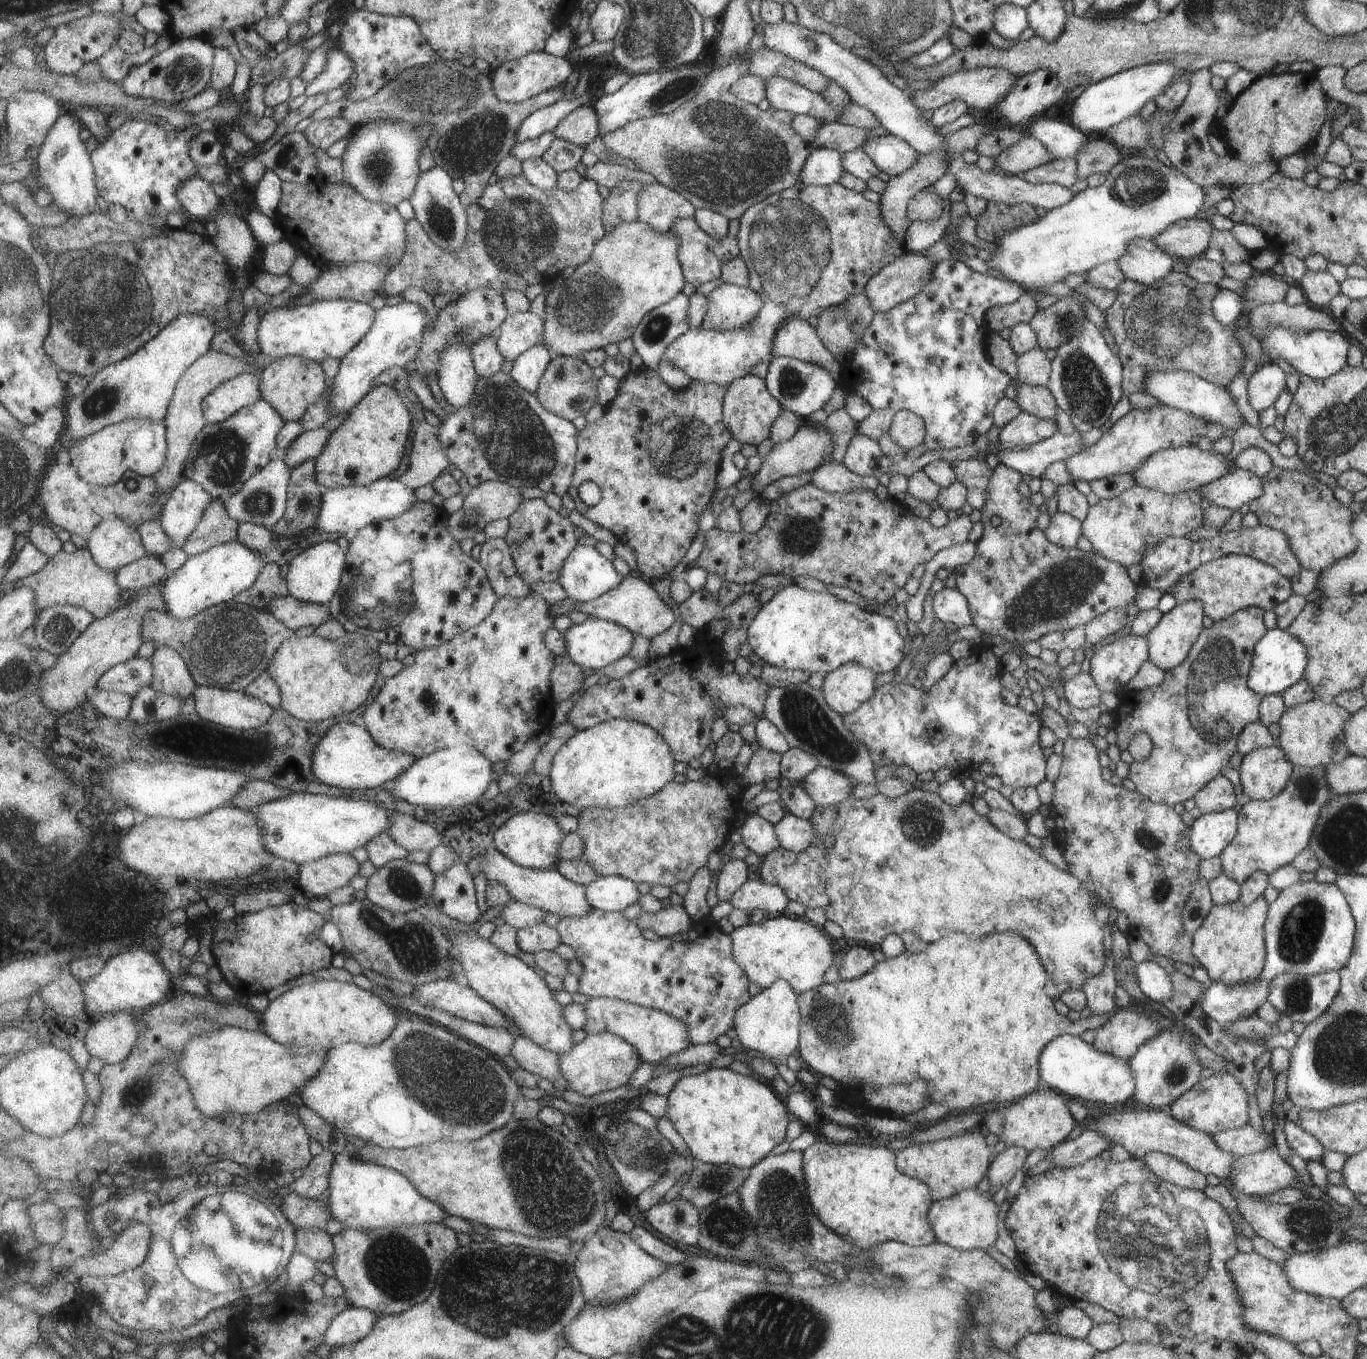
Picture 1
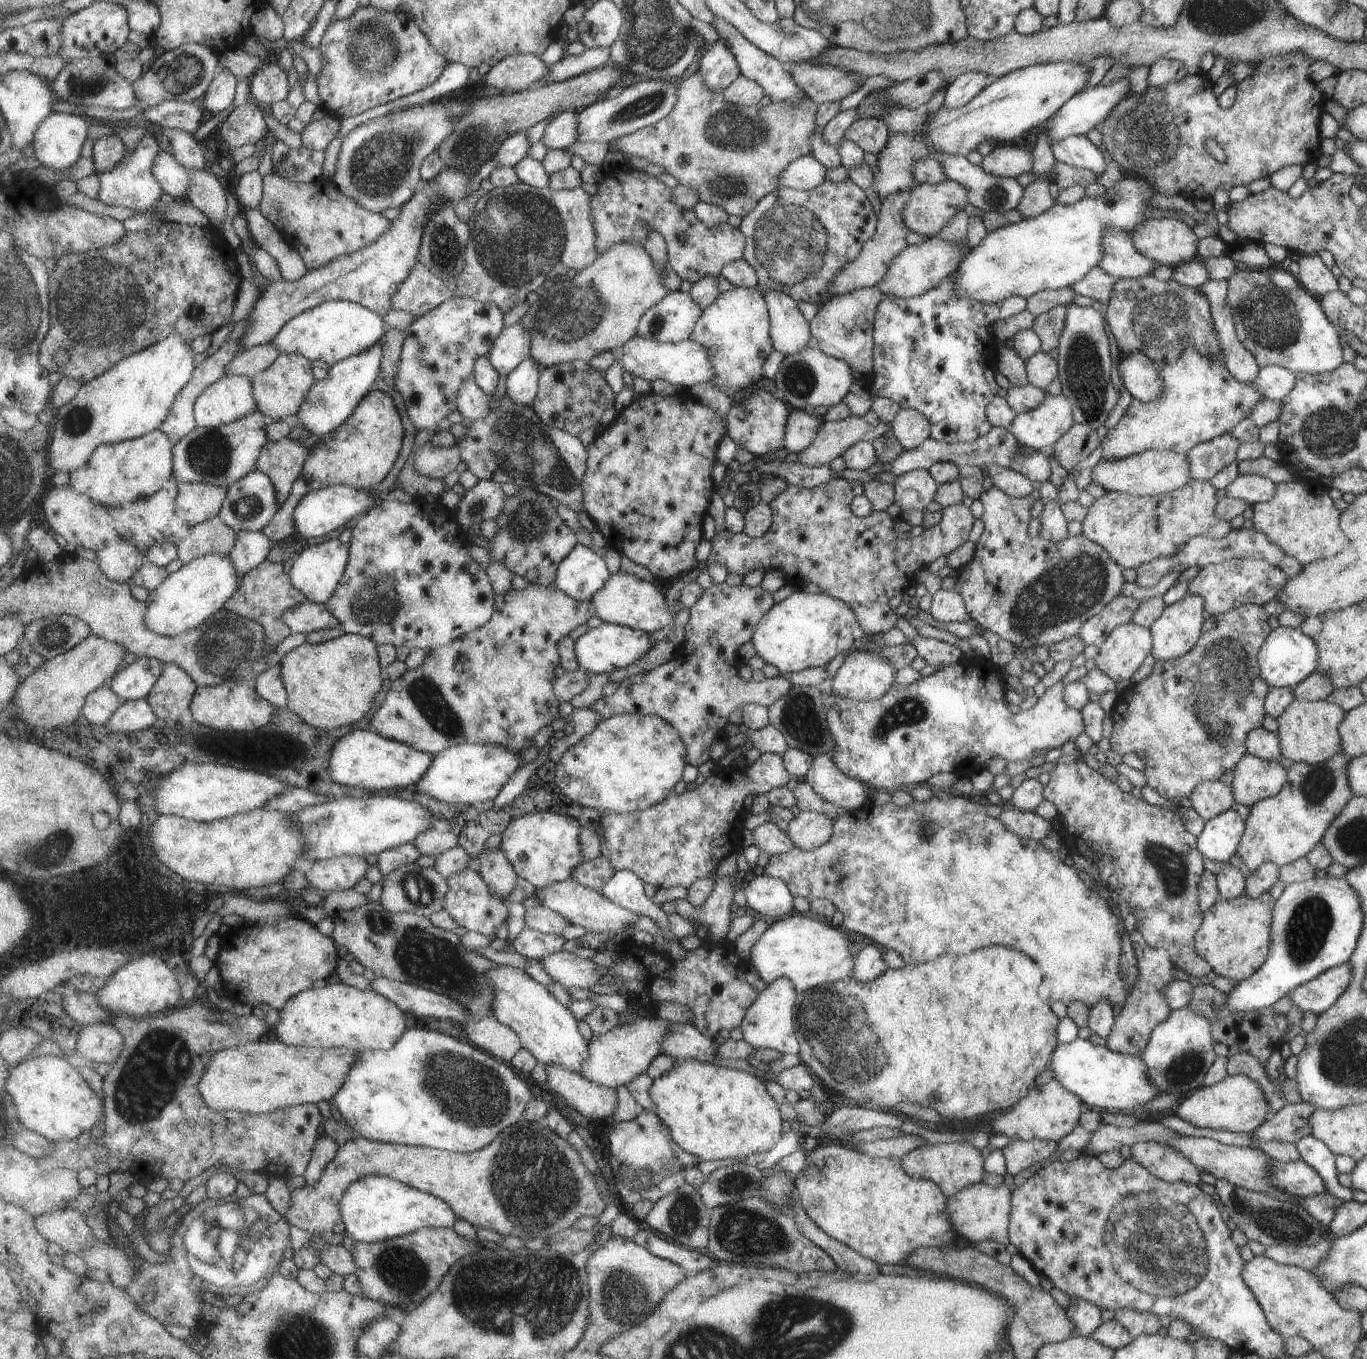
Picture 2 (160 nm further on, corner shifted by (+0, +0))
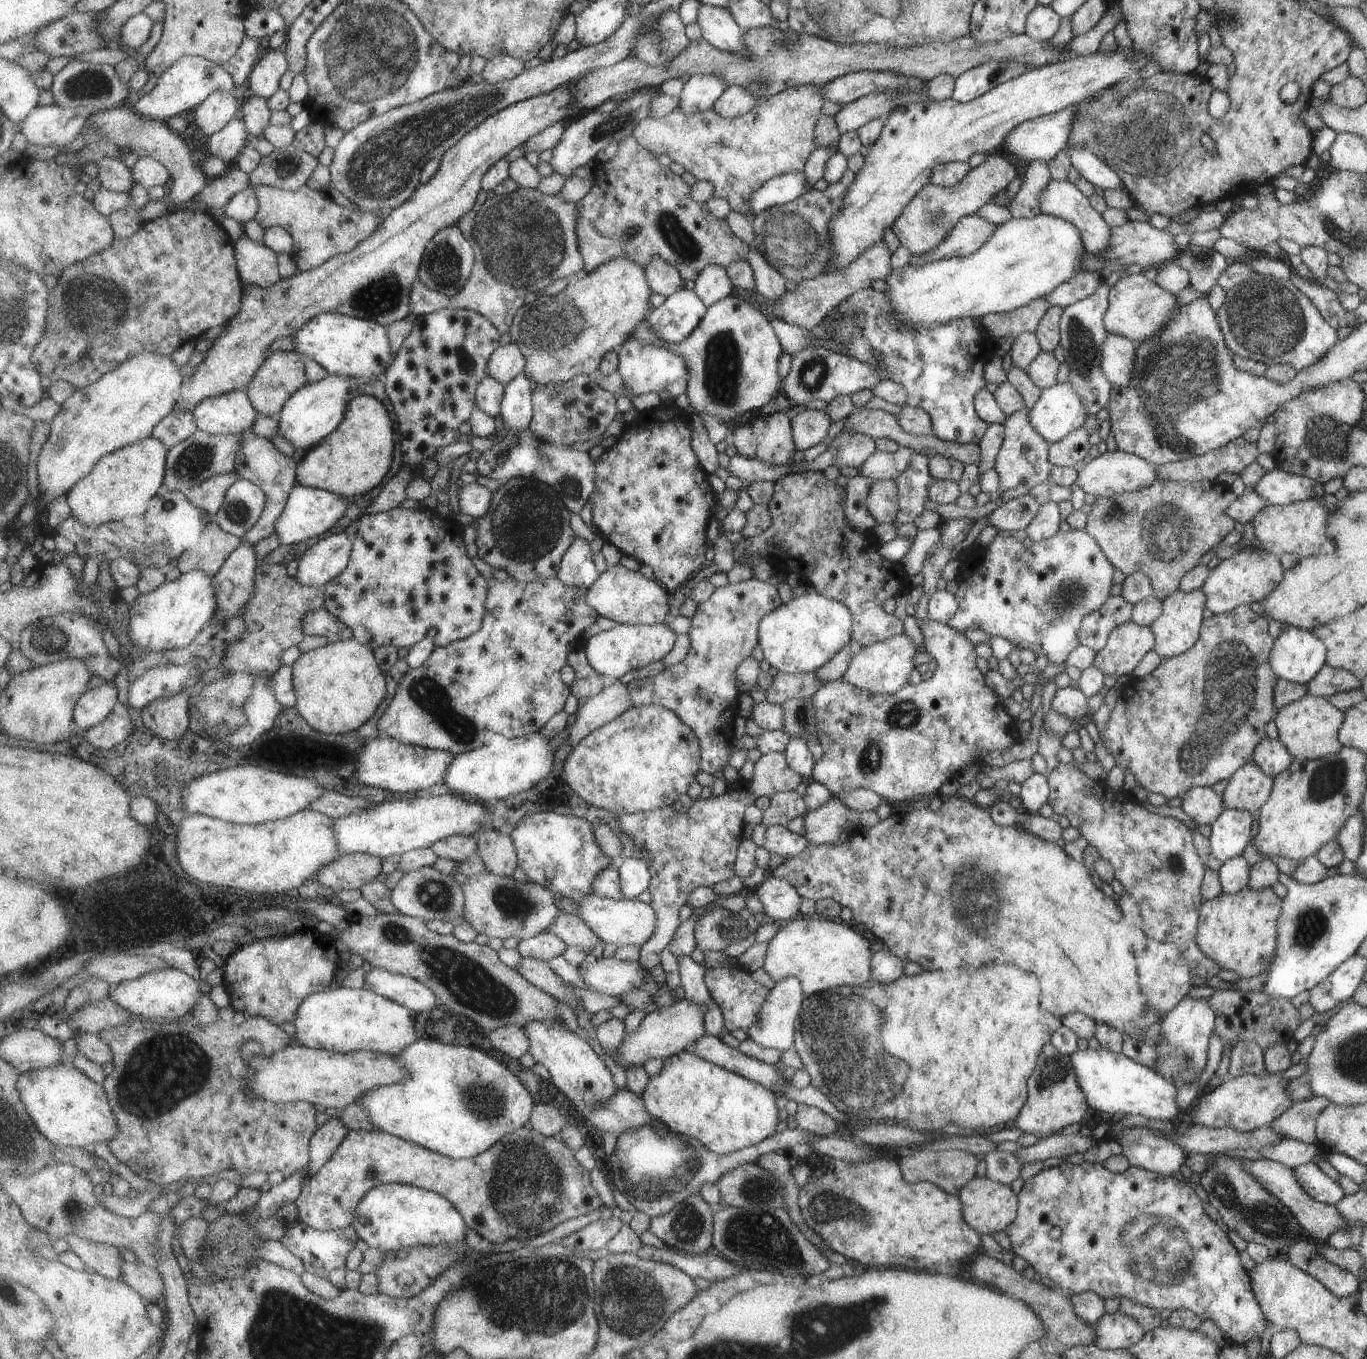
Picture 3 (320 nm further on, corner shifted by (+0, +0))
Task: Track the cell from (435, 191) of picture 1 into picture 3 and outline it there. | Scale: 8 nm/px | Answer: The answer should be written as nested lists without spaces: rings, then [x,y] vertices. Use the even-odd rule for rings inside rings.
[[[448,226],[441,229],[434,240],[427,245],[426,254],[418,272],[421,279],[431,290],[440,292],[448,297],[457,297],[462,288],[470,280],[476,263],[474,243],[471,242],[457,226]]]

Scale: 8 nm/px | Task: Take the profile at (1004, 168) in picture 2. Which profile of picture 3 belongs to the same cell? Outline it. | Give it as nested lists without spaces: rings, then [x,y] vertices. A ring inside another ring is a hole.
[[[997,150],[988,153],[983,162],[970,168],[970,172],[953,186],[942,187],[927,182],[906,204],[902,214],[891,226],[891,230],[900,244],[909,250],[912,258],[929,253],[947,238],[950,230],[962,217],[972,215],[980,206],[991,202],[994,195],[1003,191],[1013,178],[1015,168],[1009,164],[1003,152]]]

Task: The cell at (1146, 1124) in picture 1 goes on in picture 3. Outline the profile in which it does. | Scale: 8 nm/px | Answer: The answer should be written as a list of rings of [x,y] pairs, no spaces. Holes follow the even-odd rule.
[[[1242,1160],[1244,1169],[1255,1177],[1262,1188],[1267,1190],[1273,1196],[1276,1196],[1285,1206],[1298,1225],[1309,1234],[1309,1237],[1317,1243],[1325,1243],[1331,1234],[1335,1233],[1340,1227],[1343,1227],[1347,1220],[1338,1213],[1335,1205],[1320,1203],[1312,1199],[1296,1181],[1294,1171],[1291,1167],[1285,1166],[1277,1161],[1263,1160]]]

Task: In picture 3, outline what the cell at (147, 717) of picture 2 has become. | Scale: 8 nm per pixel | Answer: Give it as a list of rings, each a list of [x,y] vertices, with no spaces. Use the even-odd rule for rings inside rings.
[[[113,712],[103,722],[87,729],[84,736],[91,744],[95,744],[99,748],[113,748],[119,742],[127,740],[131,736],[133,728],[135,726],[133,726],[133,720],[130,717],[123,718]]]

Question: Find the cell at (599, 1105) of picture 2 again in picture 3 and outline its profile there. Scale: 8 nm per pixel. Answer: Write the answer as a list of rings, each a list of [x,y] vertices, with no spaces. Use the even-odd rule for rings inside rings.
[[[619,1090],[607,1105],[584,1116],[603,1134],[611,1132],[618,1140],[622,1134],[633,1133],[656,1120],[646,1109],[645,1099],[631,1090]]]

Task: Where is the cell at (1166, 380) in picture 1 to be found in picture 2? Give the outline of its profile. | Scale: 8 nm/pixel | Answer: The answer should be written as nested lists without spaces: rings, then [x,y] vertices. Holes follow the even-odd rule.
[[[1119,350],[1117,351],[1117,358],[1119,358],[1119,360],[1116,364],[1116,368],[1118,376],[1120,377],[1120,382],[1133,399],[1137,399],[1141,402],[1152,401],[1162,393],[1164,385],[1154,369],[1152,360],[1149,360],[1140,352],[1129,351],[1128,353],[1125,353]]]

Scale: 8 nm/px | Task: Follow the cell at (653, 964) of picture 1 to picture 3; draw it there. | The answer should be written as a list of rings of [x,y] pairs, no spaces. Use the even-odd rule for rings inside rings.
[[[738,962],[730,963],[714,970],[707,969],[705,982],[711,991],[713,998],[722,1008],[726,1030],[733,1032],[737,1028],[748,1030],[751,1025],[758,1021],[760,1009],[762,1008],[769,990],[753,980],[751,972],[746,970]]]

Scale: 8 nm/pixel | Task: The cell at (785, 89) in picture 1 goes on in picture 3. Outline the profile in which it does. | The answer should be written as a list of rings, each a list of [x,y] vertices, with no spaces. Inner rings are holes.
[[[701,3],[697,24],[701,28],[701,38],[710,42],[715,48],[724,51],[733,51],[734,53],[743,53],[749,56],[750,51],[744,41],[744,34],[749,29],[744,29],[725,7],[713,6],[709,3]]]

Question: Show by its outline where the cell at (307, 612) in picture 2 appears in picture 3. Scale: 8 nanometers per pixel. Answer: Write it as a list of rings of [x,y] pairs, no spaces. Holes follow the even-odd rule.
[[[327,608],[307,613],[303,621],[304,631],[307,635],[321,635],[328,638],[330,643],[323,648],[317,648],[311,652],[302,653],[297,662],[292,666],[294,670],[294,687],[298,696],[296,707],[299,712],[315,726],[315,730],[329,732],[329,734],[347,734],[357,728],[361,728],[365,722],[369,722],[381,702],[387,696],[386,673],[377,662],[374,649],[361,644],[354,639],[354,630],[349,628],[340,618],[337,618]]]

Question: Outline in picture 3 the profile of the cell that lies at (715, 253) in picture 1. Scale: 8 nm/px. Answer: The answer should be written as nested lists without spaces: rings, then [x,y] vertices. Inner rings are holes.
[[[634,134],[624,138],[619,143],[618,152],[612,159],[609,159],[608,161],[596,161],[591,167],[591,176],[594,179],[593,188],[585,198],[576,202],[576,206],[578,207],[578,237],[580,249],[582,250],[585,259],[583,273],[593,273],[594,270],[597,270],[601,265],[606,265],[609,261],[616,258],[623,258],[624,256],[629,260],[640,263],[646,270],[646,266],[652,258],[661,257],[667,262],[673,263],[677,267],[677,270],[682,274],[685,281],[692,280],[695,283],[706,266],[721,265],[728,267],[732,262],[748,260],[748,254],[752,249],[752,245],[748,245],[741,241],[733,230],[731,230],[731,226],[728,225],[726,219],[720,219],[717,215],[714,215],[709,210],[707,203],[697,202],[692,197],[692,186],[687,184],[687,182],[681,178],[681,175],[675,174],[675,172],[669,168],[669,165],[659,164],[659,162],[657,162],[657,155],[650,150],[647,150],[647,147],[644,147],[637,138],[635,138]]]

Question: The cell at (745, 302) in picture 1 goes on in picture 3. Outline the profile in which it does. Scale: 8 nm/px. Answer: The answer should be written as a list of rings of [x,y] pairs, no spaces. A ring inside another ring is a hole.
[[[729,296],[710,307],[701,321],[701,324],[680,343],[668,343],[664,341],[650,322],[643,321],[630,334],[629,339],[643,341],[647,345],[653,345],[682,356],[688,364],[689,376],[687,396],[696,414],[710,414],[719,417],[722,421],[731,422],[743,412],[759,410],[763,404],[767,404],[773,394],[777,392],[779,376],[777,376],[777,356],[781,354],[779,342],[775,338],[773,328],[769,326],[769,320],[749,303],[744,303],[735,296]]]

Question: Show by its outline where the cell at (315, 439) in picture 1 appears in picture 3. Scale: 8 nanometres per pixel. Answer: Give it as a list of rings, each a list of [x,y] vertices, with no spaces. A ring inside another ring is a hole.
[[[249,430],[242,438],[242,447],[236,454],[235,471],[239,474],[240,478],[250,480],[257,486],[262,487],[267,495],[266,508],[263,511],[262,517],[257,521],[253,529],[242,536],[243,541],[257,546],[258,542],[276,533],[276,524],[278,523],[279,517],[282,516],[283,511],[287,508],[291,491],[298,483],[298,464],[299,462],[295,462],[293,458],[283,456],[271,440],[257,436],[253,430]]]

